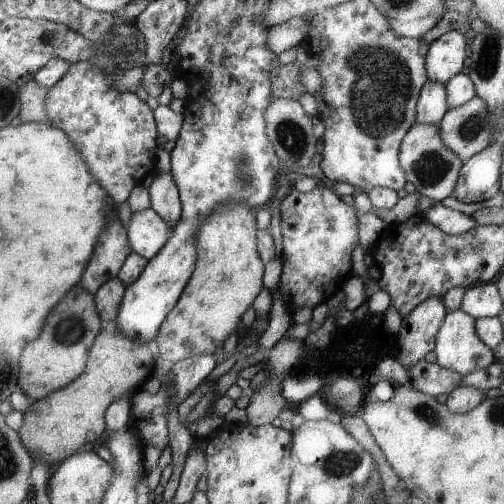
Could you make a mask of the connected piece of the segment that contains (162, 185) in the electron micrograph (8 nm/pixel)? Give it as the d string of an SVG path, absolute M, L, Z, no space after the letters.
M172 172L158 173L149 187L149 194L151 207L170 224L171 230L174 229L182 217L183 203Z

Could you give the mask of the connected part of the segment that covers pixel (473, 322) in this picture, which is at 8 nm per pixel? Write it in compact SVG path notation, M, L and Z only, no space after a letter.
M461 307L447 313L440 325L435 342L437 363L440 366L446 368L446 370L458 372L463 376L477 370L486 369L487 366L494 364L496 358L492 348L479 337L477 324L478 320L468 314L467 311L462 310Z

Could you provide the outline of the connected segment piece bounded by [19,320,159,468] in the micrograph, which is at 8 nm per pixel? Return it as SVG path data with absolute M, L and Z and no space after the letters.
M116 320L106 324L92 347L88 370L71 385L51 394L44 400L35 401L24 414L25 421L19 433L31 451L35 462L51 463L57 468L67 458L74 456L86 444L101 443L101 436L108 430L107 412L114 401L132 392L138 382L145 382L159 357L158 345L139 344L120 332Z

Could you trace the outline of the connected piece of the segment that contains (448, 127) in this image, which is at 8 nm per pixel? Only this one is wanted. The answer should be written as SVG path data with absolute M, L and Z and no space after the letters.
M476 95L467 105L448 109L439 124L439 135L446 148L463 161L487 149L495 141L491 110Z

